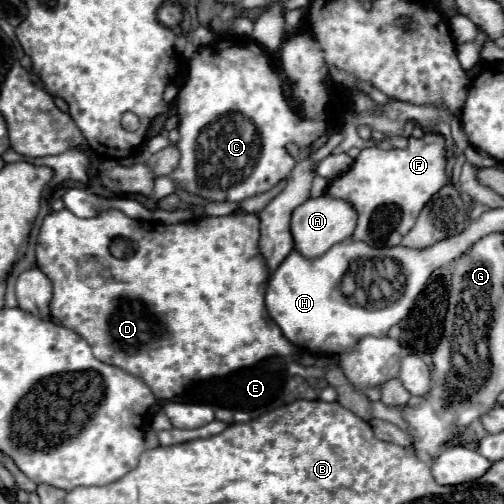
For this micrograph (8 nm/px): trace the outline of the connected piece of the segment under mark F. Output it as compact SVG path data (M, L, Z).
M424 132L422 138L410 136L406 148L364 148L354 160L354 166L330 182L328 194L334 198L344 198L356 208L358 226L352 240L364 240L380 248L400 244L414 226L424 204L444 184L448 184L444 136L436 132Z

